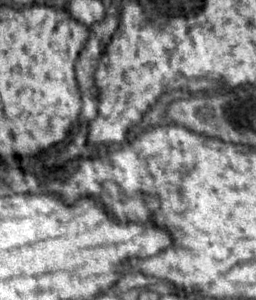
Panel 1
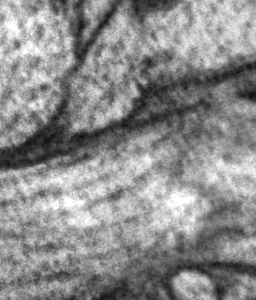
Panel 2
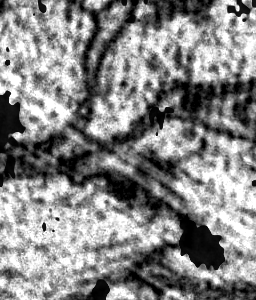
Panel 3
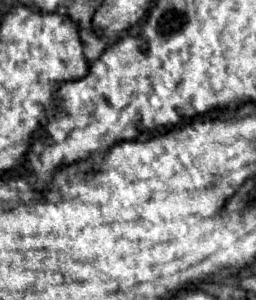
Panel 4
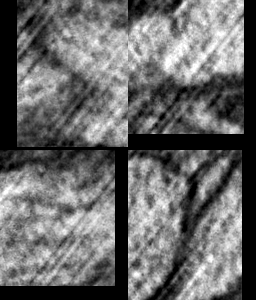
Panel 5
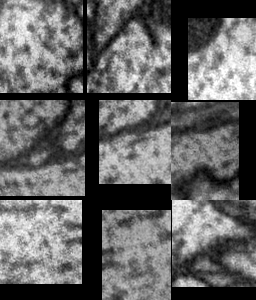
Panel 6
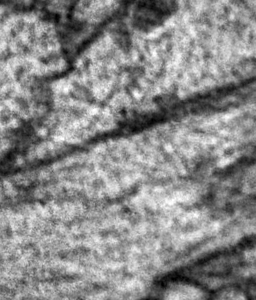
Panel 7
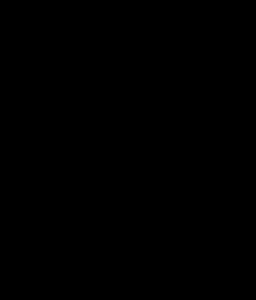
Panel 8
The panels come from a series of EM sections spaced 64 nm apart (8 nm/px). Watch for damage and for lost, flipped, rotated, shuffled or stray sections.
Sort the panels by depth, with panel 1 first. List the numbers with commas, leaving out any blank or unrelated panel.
1, 3, 5, 2, 6, 7, 4

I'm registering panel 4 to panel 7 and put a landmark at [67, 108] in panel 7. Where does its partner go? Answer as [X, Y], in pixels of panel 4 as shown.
[85, 113]

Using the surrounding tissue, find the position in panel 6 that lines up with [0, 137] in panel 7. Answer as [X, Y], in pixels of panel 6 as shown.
[15, 134]

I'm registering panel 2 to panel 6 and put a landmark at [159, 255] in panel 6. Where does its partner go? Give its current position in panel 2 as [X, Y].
[143, 229]

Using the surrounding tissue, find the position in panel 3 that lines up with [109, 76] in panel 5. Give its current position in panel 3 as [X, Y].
[237, 218]

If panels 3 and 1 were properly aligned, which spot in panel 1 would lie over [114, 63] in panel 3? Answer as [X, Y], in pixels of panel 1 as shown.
[106, 75]

